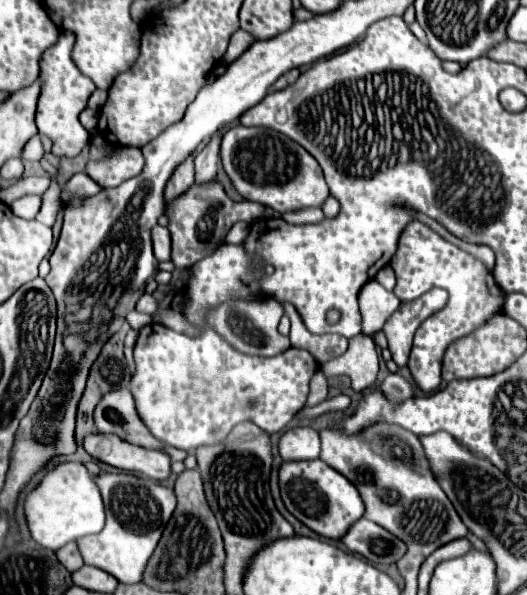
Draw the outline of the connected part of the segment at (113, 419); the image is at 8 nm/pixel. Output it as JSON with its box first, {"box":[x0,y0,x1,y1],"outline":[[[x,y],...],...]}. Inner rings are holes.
{"box":[94,388,162,448],"outline":[[[118,388],[104,394],[94,410],[94,424],[98,432],[116,434],[122,440],[144,446],[144,448],[162,448],[162,442],[156,440],[150,430],[140,422],[134,406],[134,398],[128,388]]]}

